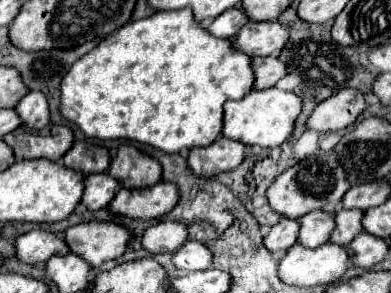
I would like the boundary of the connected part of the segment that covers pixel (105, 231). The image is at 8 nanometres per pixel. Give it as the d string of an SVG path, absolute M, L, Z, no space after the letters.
M86 222L64 232L70 252L82 256L94 270L122 256L130 238L130 232L116 222Z

